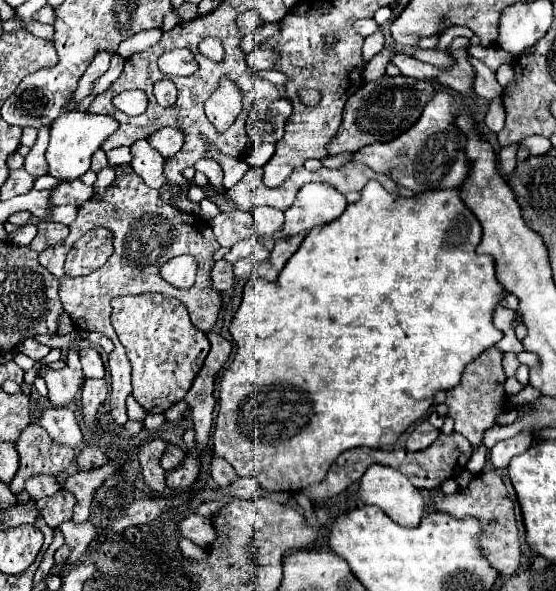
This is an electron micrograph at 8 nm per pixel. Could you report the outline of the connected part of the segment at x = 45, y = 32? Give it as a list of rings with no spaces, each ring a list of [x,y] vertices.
[[[33,22],[29,26],[25,26],[31,34],[39,36],[39,38],[45,38],[45,40],[51,40],[53,34],[55,34],[55,28],[51,24],[41,24],[41,22]]]

